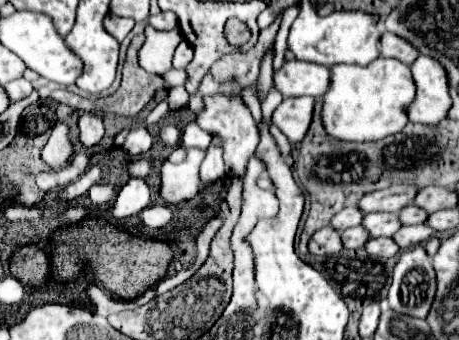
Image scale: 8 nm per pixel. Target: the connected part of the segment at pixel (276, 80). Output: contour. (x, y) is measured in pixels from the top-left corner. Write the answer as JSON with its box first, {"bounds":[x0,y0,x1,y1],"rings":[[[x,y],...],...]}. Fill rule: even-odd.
{"bounds":[273,59,329,97],"rings":[[[291,59],[281,69],[273,71],[273,85],[283,97],[321,97],[327,91],[329,69],[323,65],[315,65],[307,61]],[[327,73],[327,75],[321,75]]]}

